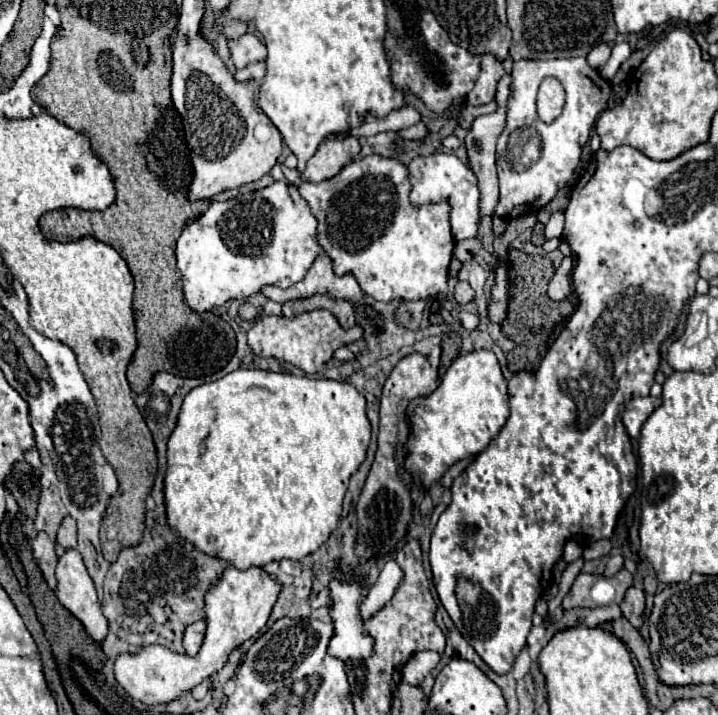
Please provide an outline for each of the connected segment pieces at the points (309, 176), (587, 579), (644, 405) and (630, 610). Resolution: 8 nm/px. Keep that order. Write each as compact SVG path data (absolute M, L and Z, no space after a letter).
M348 134L342 140L324 140L316 150L316 154L308 160L302 176L308 182L324 182L336 176L358 154L360 154L360 144L356 136Z
M580 572L572 590L568 592L568 596L562 602L564 610L572 610L572 608L594 608L594 602L590 598L590 588L594 584L594 574L584 574Z
M646 396L646 398L632 398L628 404L626 404L626 410L624 410L624 426L626 426L626 432L630 438L638 438L640 436L640 428L642 424L646 422L646 418L662 404L662 398L652 398L652 396Z
M630 588L626 592L626 598L622 602L622 614L636 626L640 628L644 624L644 608L646 608L646 594L644 590L638 588Z

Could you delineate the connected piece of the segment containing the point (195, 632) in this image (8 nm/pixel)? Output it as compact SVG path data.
M200 620L200 622L194 622L186 628L184 632L184 648L186 648L186 654L188 656L194 656L200 646L202 646L202 640L204 640L204 632L206 632L206 622Z

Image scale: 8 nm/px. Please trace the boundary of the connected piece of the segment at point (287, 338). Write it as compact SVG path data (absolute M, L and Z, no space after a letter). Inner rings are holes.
M330 310L302 312L294 318L260 314L254 320L254 326L248 330L248 346L256 356L284 360L284 362L290 362L296 368L304 370L306 374L316 374L334 356L334 352L340 346L358 342L358 340L362 340L362 336L364 336L362 326L342 328L338 318Z

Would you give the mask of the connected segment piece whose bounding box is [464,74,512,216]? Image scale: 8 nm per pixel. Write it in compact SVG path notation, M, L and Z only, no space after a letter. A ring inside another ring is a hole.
M504 74L502 80L498 82L498 92L496 92L498 108L496 108L496 112L476 118L472 128L468 130L466 140L464 140L464 146L468 150L468 158L470 158L470 168L478 176L478 182L480 182L478 186L482 192L482 198L480 198L482 216L492 216L494 208L496 208L496 184L498 184L498 178L496 178L496 140L506 126L506 102L508 102L510 94L512 94L512 76Z

